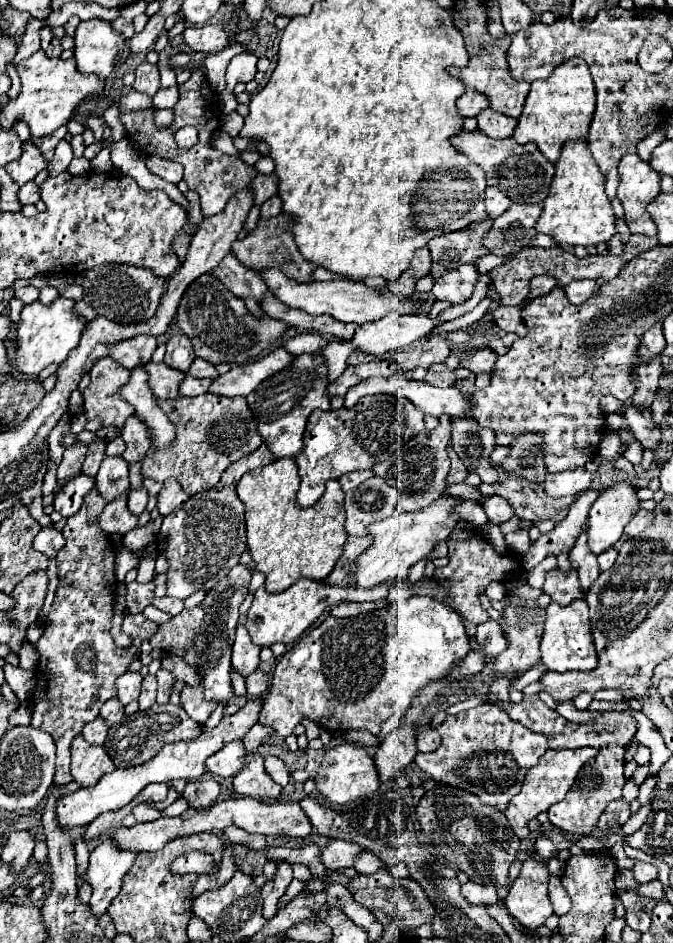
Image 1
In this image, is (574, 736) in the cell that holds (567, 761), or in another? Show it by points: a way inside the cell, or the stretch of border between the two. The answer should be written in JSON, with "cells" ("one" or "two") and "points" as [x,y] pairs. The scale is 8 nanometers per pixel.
{"cells":"two","points":[[562,801],[572,789],[583,765],[586,765],[587,761],[597,756],[599,748],[583,747],[571,751],[557,751],[550,748]]}

